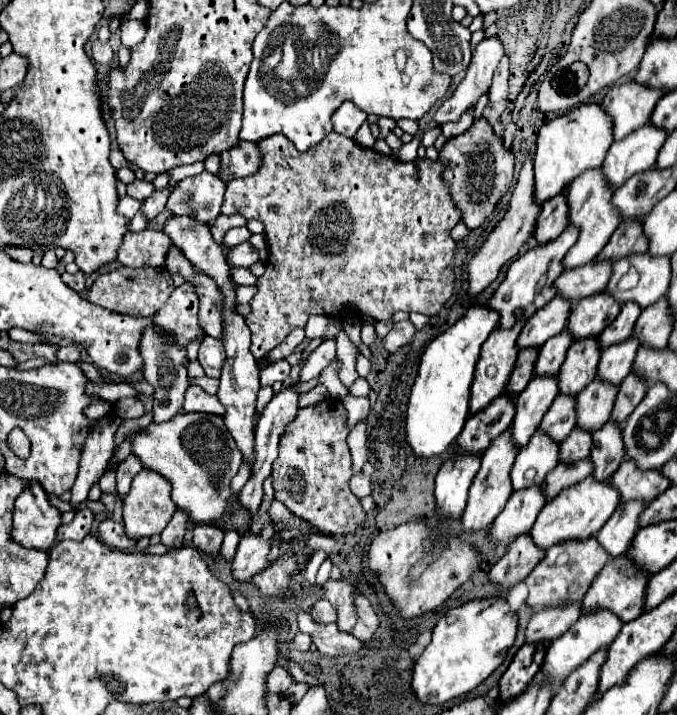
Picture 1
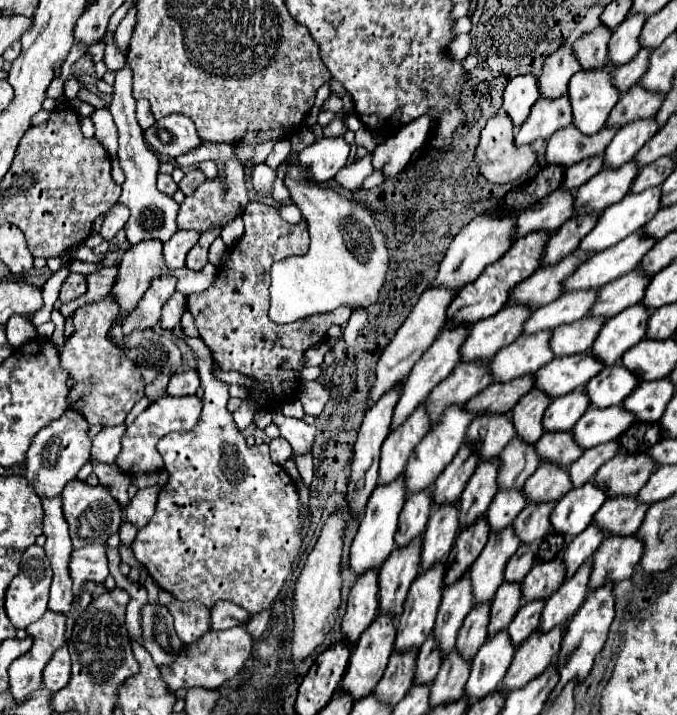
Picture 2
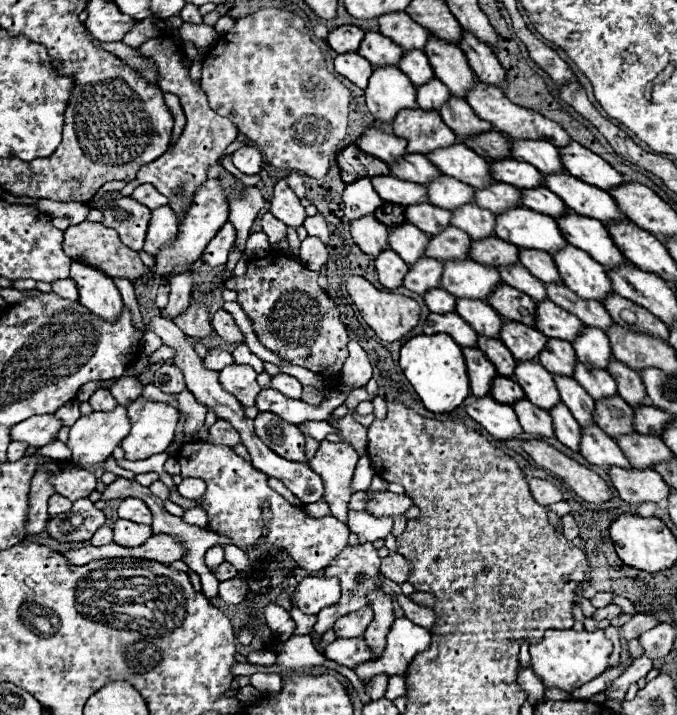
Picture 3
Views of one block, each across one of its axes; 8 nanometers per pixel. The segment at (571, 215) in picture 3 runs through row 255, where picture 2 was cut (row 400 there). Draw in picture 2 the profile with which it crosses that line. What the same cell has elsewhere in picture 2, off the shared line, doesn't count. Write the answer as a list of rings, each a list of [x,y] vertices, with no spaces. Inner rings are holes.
[[[612,366],[604,368],[600,374],[596,374],[584,388],[590,406],[594,408],[608,408],[614,404],[620,404],[634,388],[638,386],[638,380],[634,374],[630,374],[624,366]]]

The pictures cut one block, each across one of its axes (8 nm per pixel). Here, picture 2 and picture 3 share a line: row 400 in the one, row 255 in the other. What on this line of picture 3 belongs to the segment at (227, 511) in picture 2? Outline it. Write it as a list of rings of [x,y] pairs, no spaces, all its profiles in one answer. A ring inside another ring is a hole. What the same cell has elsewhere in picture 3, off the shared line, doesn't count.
[[[226,222],[218,234],[210,240],[210,244],[206,246],[204,254],[202,254],[202,260],[208,264],[208,266],[220,266],[220,264],[226,264],[226,258],[228,258],[228,250],[232,246],[232,242],[236,240],[236,230],[232,228],[230,222]]]

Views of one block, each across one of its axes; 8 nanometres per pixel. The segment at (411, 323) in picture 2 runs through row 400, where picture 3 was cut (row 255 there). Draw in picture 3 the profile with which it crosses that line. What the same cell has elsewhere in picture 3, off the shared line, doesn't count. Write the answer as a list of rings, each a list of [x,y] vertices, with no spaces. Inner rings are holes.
[[[374,216],[356,218],[350,222],[350,234],[354,244],[364,252],[378,256],[382,250],[388,250],[388,228],[382,222],[376,222]]]

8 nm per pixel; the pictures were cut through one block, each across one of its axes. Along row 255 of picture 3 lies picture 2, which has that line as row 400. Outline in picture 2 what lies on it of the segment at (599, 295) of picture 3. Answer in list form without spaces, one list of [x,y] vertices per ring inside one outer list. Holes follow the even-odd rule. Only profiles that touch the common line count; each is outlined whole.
[[[574,390],[562,398],[554,398],[544,412],[542,426],[546,432],[568,432],[580,420],[588,408],[588,398],[584,390]]]

